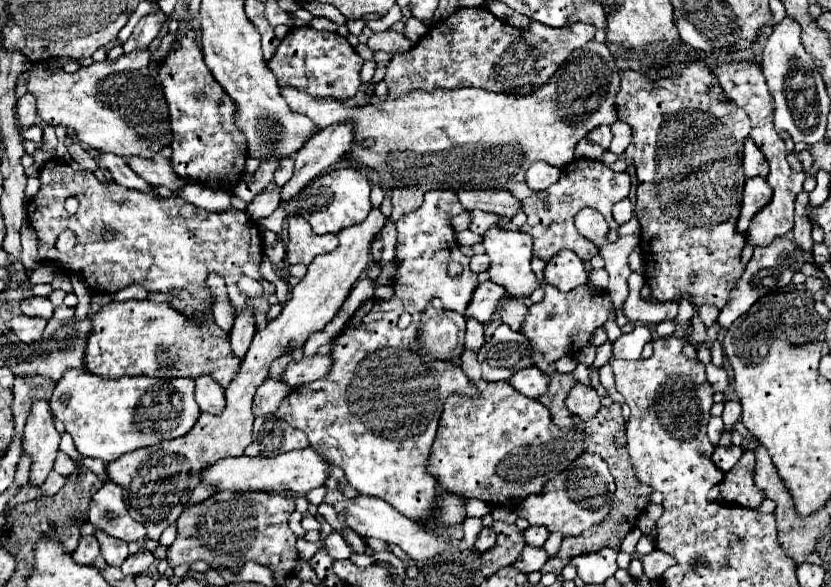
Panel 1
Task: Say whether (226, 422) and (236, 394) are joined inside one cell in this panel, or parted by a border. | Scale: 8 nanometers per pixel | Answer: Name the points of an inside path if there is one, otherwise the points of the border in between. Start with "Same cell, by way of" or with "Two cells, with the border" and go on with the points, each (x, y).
Same cell, by way of (231, 409)

